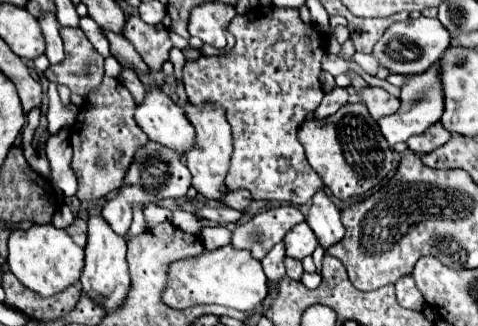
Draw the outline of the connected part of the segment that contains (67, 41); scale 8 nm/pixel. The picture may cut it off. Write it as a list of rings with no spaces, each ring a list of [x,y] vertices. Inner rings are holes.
[[[62,27],[66,59],[60,65],[52,65],[44,71],[44,77],[52,83],[66,85],[72,93],[86,97],[104,77],[104,59],[88,41],[82,29]]]

